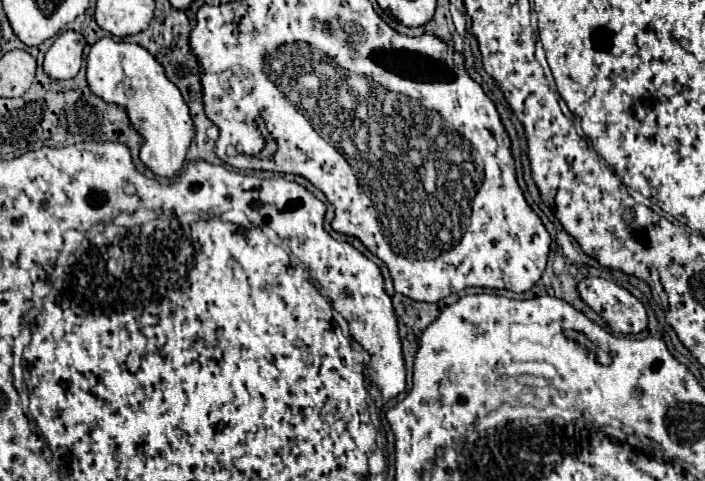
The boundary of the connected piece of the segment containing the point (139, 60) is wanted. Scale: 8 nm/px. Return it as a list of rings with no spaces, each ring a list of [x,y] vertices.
[[[102,38],[88,52],[86,78],[96,96],[104,102],[118,104],[128,112],[132,128],[136,128],[144,138],[144,146],[140,150],[142,162],[158,176],[170,178],[178,174],[184,166],[194,126],[180,90],[164,76],[160,62],[138,44]]]

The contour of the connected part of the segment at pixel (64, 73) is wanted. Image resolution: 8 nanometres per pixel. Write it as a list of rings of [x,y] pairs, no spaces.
[[[74,30],[60,34],[52,48],[46,52],[44,72],[56,80],[74,78],[82,66],[82,50],[84,50],[82,34]]]

